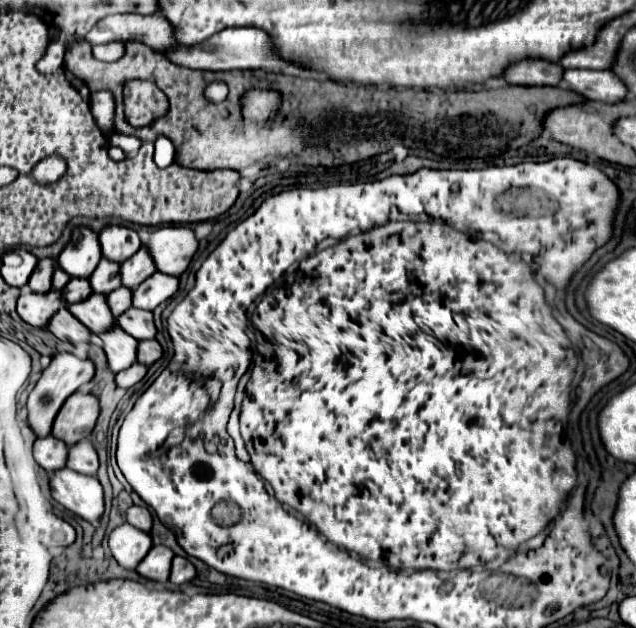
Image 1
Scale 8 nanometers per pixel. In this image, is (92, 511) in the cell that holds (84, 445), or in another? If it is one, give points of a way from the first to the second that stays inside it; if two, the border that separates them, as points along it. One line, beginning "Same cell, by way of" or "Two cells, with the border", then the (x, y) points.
Two cells, with the border (66, 467), (71, 468), (71, 470), (75, 470), (75, 472), (79, 472), (79, 474), (86, 474), (87, 476), (96, 476)

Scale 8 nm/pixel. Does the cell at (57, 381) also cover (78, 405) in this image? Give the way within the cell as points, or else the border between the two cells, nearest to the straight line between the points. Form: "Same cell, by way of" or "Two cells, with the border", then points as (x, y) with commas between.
Two cells, with the border (52, 435), (55, 418), (61, 411), (63, 404), (76, 391), (83, 389)

